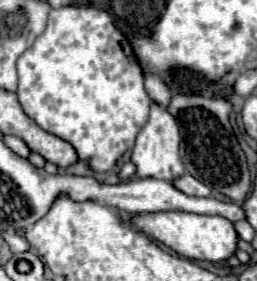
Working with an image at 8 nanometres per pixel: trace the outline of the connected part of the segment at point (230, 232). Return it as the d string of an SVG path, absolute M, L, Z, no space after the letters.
M161 211L161 213L141 213L133 219L133 227L147 237L153 237L167 247L171 247L177 255L193 259L193 261L225 261L237 251L239 235L231 221L223 217L209 217L209 215L193 215L183 211Z

